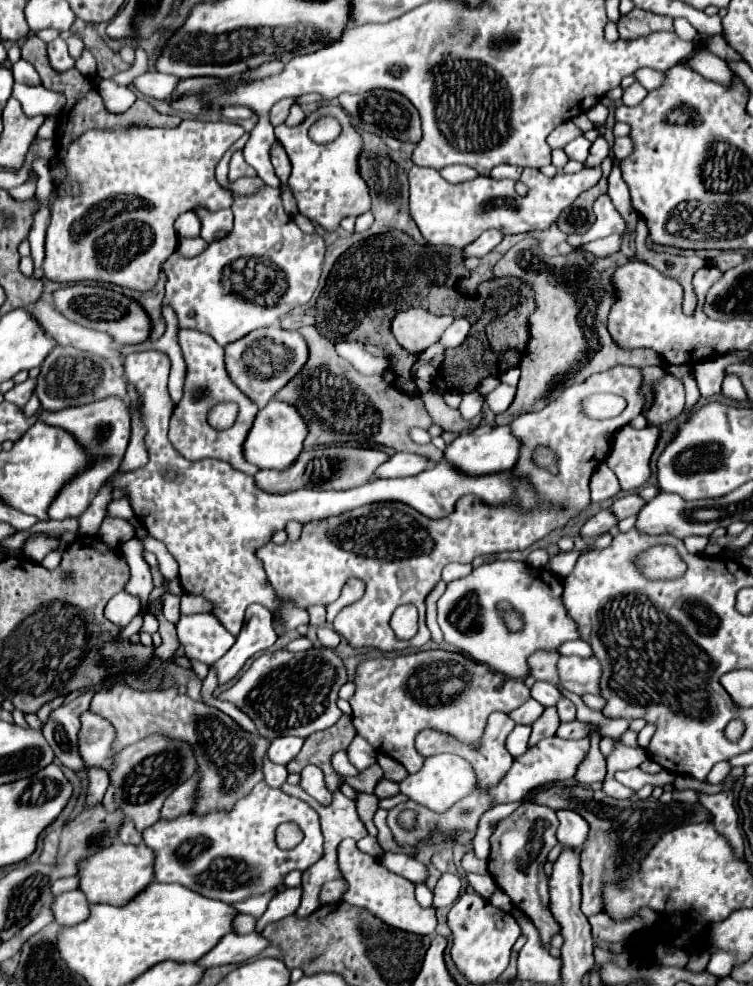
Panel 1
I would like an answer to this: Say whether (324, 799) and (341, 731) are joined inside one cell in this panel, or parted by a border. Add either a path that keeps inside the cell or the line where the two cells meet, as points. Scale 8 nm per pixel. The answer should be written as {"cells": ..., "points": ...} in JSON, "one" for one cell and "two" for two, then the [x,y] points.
{"cells":"two","points":[[299,773],[303,770],[303,767],[309,765],[318,766],[324,772],[326,788],[333,792]]}

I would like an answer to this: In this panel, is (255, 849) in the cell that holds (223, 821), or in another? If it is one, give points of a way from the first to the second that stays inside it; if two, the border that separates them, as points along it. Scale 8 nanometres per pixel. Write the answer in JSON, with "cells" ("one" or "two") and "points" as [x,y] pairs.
{"cells":"one","points":[[243,846]]}

